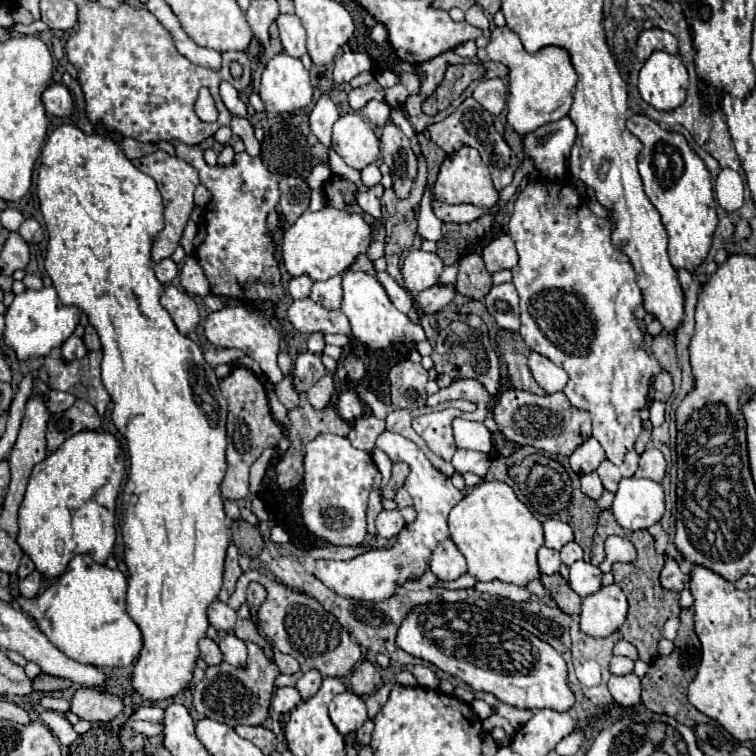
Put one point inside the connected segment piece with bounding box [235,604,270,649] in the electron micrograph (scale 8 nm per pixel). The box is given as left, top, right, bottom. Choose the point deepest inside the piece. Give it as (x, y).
(245, 628)

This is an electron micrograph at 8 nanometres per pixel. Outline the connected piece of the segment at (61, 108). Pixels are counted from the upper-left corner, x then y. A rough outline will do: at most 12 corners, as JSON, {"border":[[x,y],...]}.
{"border":[[51,82],[43,106],[53,116],[69,116],[73,98],[67,86]]}

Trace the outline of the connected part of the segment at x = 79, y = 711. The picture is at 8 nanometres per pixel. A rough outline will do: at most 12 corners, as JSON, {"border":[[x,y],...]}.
{"border":[[79,688],[71,712],[107,724],[123,702],[97,688]]}

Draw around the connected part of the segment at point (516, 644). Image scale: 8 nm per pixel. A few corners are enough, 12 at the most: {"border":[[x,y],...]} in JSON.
{"border":[[473,604],[413,606],[395,644],[517,708],[575,702],[567,664]]}

